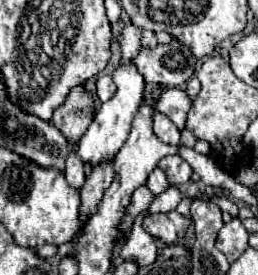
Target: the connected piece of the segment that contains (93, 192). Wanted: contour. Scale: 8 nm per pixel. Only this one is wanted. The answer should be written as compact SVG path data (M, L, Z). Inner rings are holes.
M103 163L93 169L93 173L87 177L85 185L81 187L81 229L89 221L89 217L97 211L97 205L105 193L105 189L113 181L113 165Z

